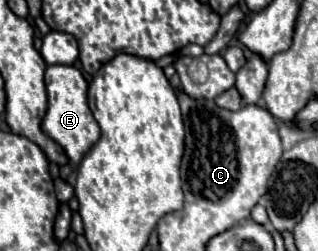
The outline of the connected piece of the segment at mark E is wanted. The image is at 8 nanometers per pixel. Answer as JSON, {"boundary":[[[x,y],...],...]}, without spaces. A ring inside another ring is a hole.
{"boundary":[[[49,65],[45,71],[45,85],[47,85],[49,101],[47,101],[47,113],[43,117],[41,129],[65,149],[69,157],[69,165],[61,167],[61,175],[67,177],[71,171],[75,171],[75,167],[89,151],[89,147],[99,139],[101,131],[87,105],[87,81],[79,69],[71,65]]]}

